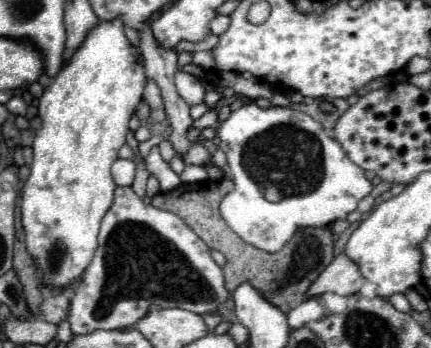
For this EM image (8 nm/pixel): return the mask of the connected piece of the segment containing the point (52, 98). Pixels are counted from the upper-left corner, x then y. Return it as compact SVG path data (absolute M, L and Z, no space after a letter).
M115 17L111 21L99 21L95 27L89 29L85 41L81 43L81 47L77 47L73 51L73 55L65 61L65 65L59 69L59 73L51 79L51 83L45 87L41 99L39 99L39 117L43 121L41 129L35 135L33 141L33 165L31 165L31 175L23 185L23 193L21 193L21 221L23 221L23 229L25 229L25 245L27 251L31 253L35 265L39 267L41 273L41 283L43 285L53 285L53 287L67 287L69 283L73 283L75 279L79 279L83 275L83 271L87 269L87 265L91 263L91 257L97 249L97 235L99 235L99 225L103 219L103 213L107 213L107 209L111 207L113 201L113 191L115 191L115 181L111 177L111 165L117 159L117 151L125 145L125 135L129 129L129 119L135 111L135 107L141 101L143 95L143 85L145 85L145 71L141 61L141 53L137 47L133 47L129 43L129 39L125 37L125 27L121 17Z

